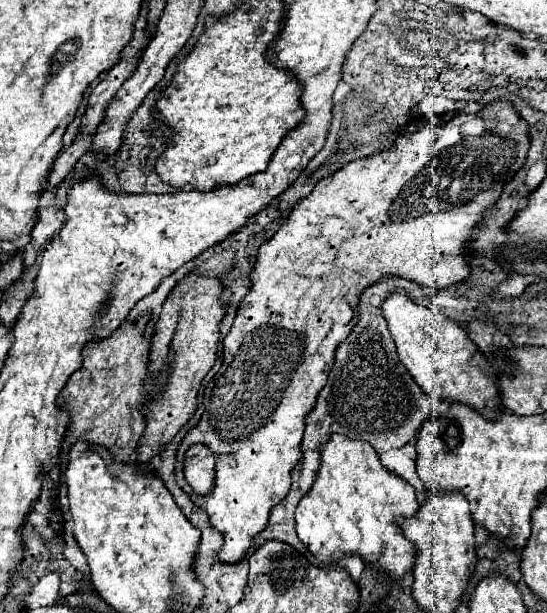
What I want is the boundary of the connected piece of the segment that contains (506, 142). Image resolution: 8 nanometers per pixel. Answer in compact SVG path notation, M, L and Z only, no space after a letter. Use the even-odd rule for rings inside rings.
M496 100L490 106L486 106L480 116L466 116L464 112L458 112L448 124L418 124L418 132L400 136L396 140L396 144L390 150L378 152L370 158L364 160L356 160L346 164L344 168L340 168L336 174L332 174L330 178L320 180L314 190L294 206L294 210L290 212L288 222L266 242L260 246L258 252L258 260L250 272L250 280L252 280L252 288L250 292L240 300L238 306L238 314L234 318L234 324L228 332L228 336L224 338L224 360L222 360L222 368L216 372L216 376L212 378L212 382L206 386L204 392L204 416L198 422L198 426L194 430L190 430L186 434L186 438L182 440L178 452L176 452L176 482L178 486L190 496L190 500L204 508L210 516L210 524L220 530L224 534L224 546L220 550L220 560L222 562L238 562L250 548L250 542L256 534L260 534L266 524L268 524L268 516L270 510L282 500L286 498L286 494L290 492L290 472L292 468L298 464L298 460L302 458L302 450L300 450L300 442L304 436L304 416L314 408L318 392L324 388L328 372L334 366L334 352L340 346L340 342L346 340L346 336L350 334L350 330L358 324L358 302L360 302L360 294L370 288L372 284L378 284L380 280L384 280L386 276L400 276L406 280L412 280L416 284L428 286L432 290L442 290L448 288L464 278L470 276L470 268L466 266L466 242L468 236L476 230L478 222L482 220L482 212L490 206L496 204L504 184L522 168L522 164L526 162L526 154L530 148L530 136L528 136L528 124L518 116L518 112L514 110L514 106L510 102L502 102ZM192 444L204 444L208 446L214 456L216 456L216 480L214 480L214 488L210 494L200 496L200 494L192 494L192 488L188 486L186 478L184 478L184 454Z

